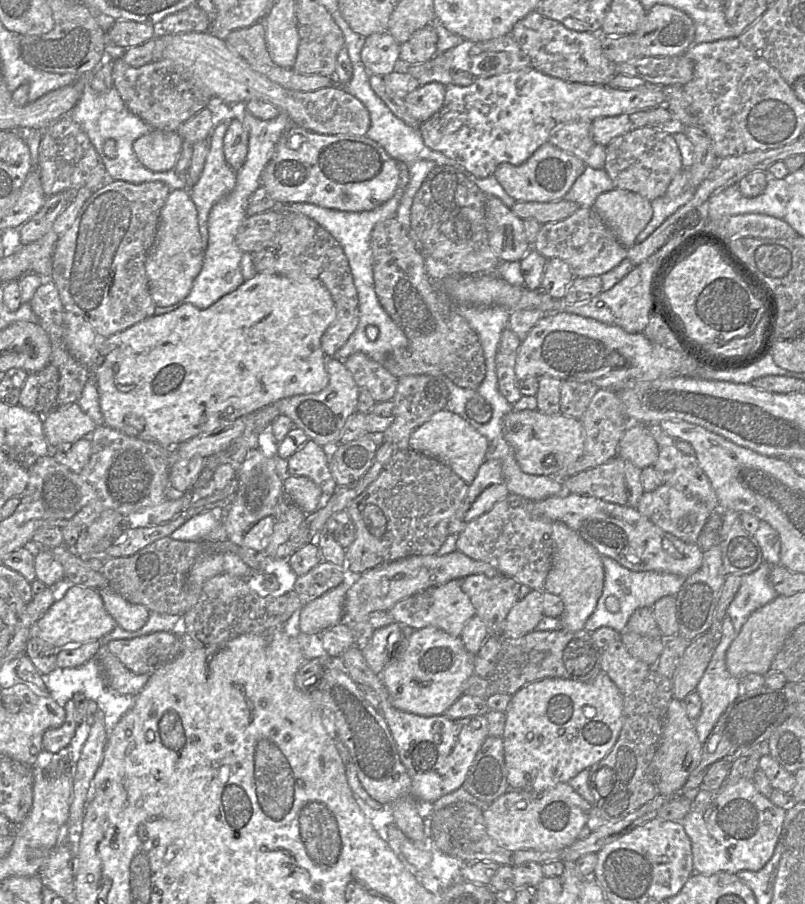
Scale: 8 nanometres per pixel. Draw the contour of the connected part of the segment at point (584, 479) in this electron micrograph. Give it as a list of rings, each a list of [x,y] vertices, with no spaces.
[[[617,457],[562,481],[567,492],[627,505],[623,461]]]

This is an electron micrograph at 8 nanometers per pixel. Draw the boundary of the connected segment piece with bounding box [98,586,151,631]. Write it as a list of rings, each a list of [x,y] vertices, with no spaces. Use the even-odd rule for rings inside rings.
[[[109,586],[98,591],[105,609],[118,626],[127,631],[137,631],[146,624],[151,613],[147,607],[127,601]]]

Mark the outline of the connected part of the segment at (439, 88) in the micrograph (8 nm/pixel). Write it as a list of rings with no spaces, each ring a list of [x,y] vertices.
[[[437,82],[419,86],[405,98],[409,114],[420,124],[428,121],[443,106],[446,87]]]

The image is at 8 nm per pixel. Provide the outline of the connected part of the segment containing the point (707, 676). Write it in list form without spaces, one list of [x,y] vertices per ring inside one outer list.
[[[728,615],[722,620],[722,637],[714,654],[696,687],[696,692],[701,698],[702,709],[700,715],[694,720],[695,729],[701,744],[705,742],[721,715],[727,707],[741,695],[741,681],[732,676],[726,667],[726,653],[738,634],[735,633],[733,624]]]

